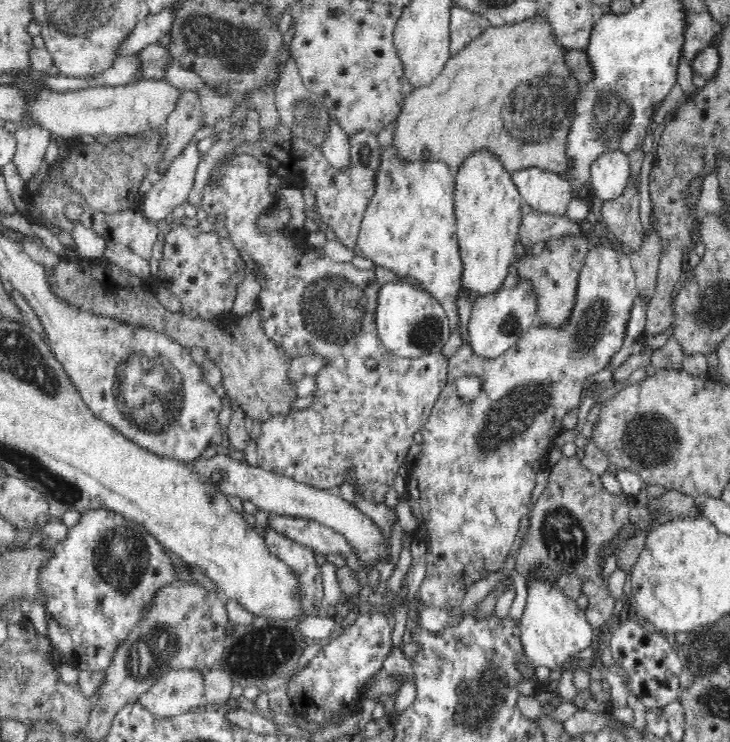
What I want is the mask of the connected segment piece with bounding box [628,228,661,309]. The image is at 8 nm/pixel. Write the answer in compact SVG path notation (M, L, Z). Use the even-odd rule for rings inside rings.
M654 228L650 236L643 240L642 250L638 254L628 254L635 270L635 283L638 299L649 308L649 302L655 295L661 243Z

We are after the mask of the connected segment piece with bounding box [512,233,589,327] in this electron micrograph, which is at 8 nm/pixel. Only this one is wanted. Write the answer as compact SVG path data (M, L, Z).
M586 234L579 236L558 237L550 240L546 244L543 252L538 256L530 256L527 250L520 255L521 258L513 260L512 266L520 274L520 278L529 280L533 291L537 295L537 325L552 325L560 327L566 324L571 318L574 307L574 298L576 298L576 286L578 276L583 267L586 256L589 252L589 241Z

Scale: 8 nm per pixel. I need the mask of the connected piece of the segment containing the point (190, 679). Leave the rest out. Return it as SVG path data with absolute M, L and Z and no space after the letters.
M196 669L166 672L136 702L156 717L187 714L204 704L204 673Z

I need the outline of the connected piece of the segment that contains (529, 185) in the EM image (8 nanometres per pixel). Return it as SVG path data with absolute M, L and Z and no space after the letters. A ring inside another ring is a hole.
M538 167L523 168L511 176L521 200L538 212L567 217L567 209L573 200L571 185L562 176Z

